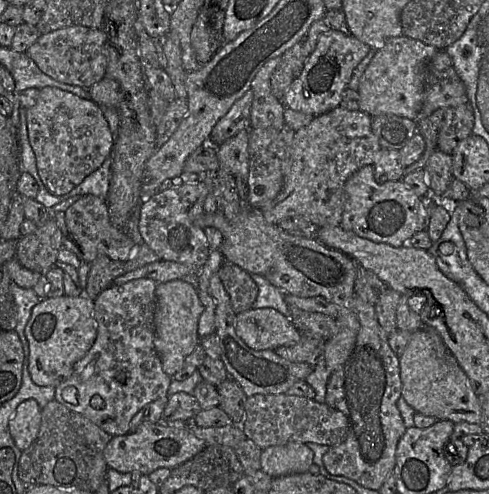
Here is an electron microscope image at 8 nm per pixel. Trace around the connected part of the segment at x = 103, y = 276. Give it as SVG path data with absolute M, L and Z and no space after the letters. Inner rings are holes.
M99 256L90 263L84 294L94 300L102 291L114 283L114 280L127 273L125 262L113 260L108 256Z

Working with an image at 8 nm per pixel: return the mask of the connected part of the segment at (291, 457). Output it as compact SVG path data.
M289 442L262 450L261 467L272 478L310 471L314 453L307 444Z

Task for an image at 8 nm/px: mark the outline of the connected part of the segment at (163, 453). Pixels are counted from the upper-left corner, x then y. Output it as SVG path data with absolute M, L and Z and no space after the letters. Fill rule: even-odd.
M164 422L143 423L135 432L115 436L104 449L108 468L120 473L139 472L148 475L159 468L173 469L188 461L207 446L191 431L166 425Z

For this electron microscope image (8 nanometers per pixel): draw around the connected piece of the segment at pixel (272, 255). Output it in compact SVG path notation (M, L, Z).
M242 205L239 214L228 219L218 209L213 213L203 213L196 219L196 225L204 229L213 227L222 234L222 243L219 248L224 260L233 263L250 274L259 274L266 278L272 285L283 291L298 297L308 298L322 296L338 307L339 313L335 318L336 334L324 343L324 359L331 372L338 369L351 355L358 332L360 330L359 320L351 309L351 299L355 295L354 284L356 279L356 268L358 264L342 252L331 249L320 243L317 239L293 236L282 230L278 225L268 223L260 209L253 209Z

